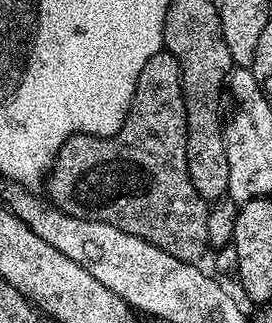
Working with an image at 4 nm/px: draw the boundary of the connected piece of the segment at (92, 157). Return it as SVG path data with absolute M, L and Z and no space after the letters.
M165 49L148 57L148 65L140 69L134 100L126 120L115 135L73 135L58 150L48 172L49 202L64 214L82 219L107 222L125 233L143 238L159 246L180 261L197 264L210 247L208 217L211 208L207 200L196 193L188 173L186 156L186 110L182 96L182 74L178 59Z

